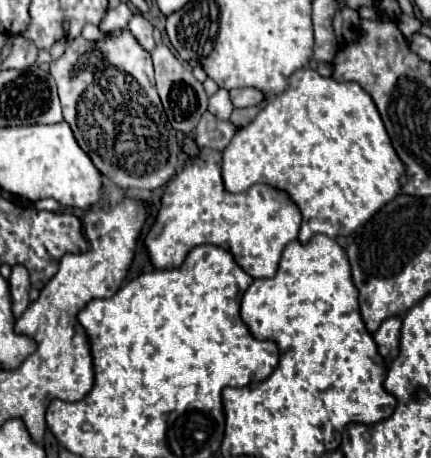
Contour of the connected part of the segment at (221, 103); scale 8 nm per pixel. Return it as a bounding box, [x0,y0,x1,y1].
[209,89,233,119]

